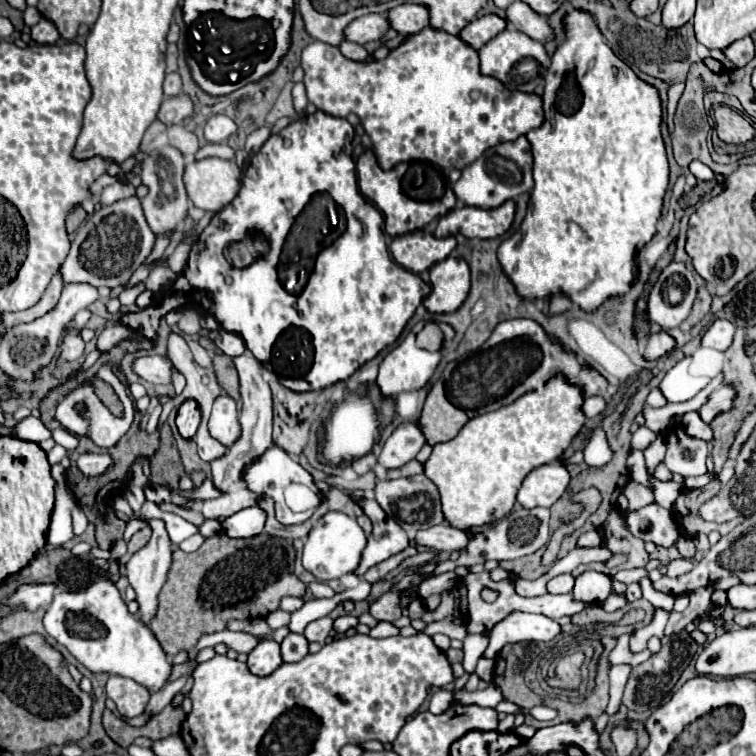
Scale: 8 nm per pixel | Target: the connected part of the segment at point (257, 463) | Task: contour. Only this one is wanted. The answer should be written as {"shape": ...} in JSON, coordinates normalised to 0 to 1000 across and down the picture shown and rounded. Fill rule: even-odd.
{"shape":[[[360,589],[354,597],[349,597],[349,602],[344,602],[344,607],[333,607],[333,612],[328,612],[328,618],[323,618],[323,634],[325,644],[339,652],[339,655],[354,655],[362,660],[365,665],[365,687],[373,692],[373,694],[392,694],[392,692],[402,692],[413,679],[415,673],[407,673],[402,679],[389,679],[381,673],[381,668],[376,665],[376,647],[384,642],[384,639],[399,639],[405,644],[410,644],[415,652],[421,652],[418,642],[413,639],[413,631],[405,620],[399,620],[376,594]]]}

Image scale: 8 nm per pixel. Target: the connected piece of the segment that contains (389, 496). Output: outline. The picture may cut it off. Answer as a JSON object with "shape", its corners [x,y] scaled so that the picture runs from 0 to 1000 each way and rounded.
{"shape":[[[548,628],[537,634],[521,636],[500,636],[497,639],[497,663],[540,708],[548,708],[556,700],[566,700],[571,694],[587,694],[587,679],[582,671],[579,644],[563,628]]]}

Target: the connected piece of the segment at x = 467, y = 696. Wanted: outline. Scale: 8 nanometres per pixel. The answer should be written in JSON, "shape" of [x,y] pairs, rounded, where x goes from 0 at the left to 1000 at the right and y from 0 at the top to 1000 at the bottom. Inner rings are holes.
{"shape":[[[648,903],[648,909],[640,914],[603,914],[601,925],[614,933],[630,930],[632,935],[656,935],[664,927],[664,917],[653,903]]]}

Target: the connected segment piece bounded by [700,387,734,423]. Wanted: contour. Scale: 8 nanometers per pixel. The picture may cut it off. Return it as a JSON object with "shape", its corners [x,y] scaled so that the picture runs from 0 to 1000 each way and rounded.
{"shape":[[[952,512],[952,515],[947,515],[947,517],[939,522],[937,533],[929,536],[929,541],[926,541],[929,557],[931,557],[931,560],[939,560],[939,557],[944,554],[944,549],[950,549],[950,546],[955,546],[955,544],[963,544],[963,541],[968,538],[968,528],[971,528],[968,512]]]}

